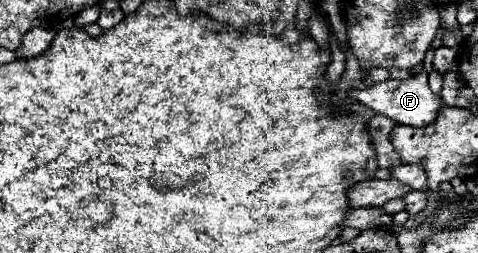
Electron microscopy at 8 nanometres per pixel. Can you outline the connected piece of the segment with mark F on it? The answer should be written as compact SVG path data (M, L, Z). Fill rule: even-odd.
M434 48L426 52L424 59L424 69L414 75L414 77L408 77L404 81L400 79L388 79L388 81L382 81L382 83L374 83L370 87L364 87L364 89L350 89L348 95L358 101L360 105L372 109L374 113L380 113L380 115L386 115L390 117L392 121L396 123L402 123L402 125L412 125L412 127L422 127L426 123L432 123L442 107L442 101L440 97L436 97L430 87L428 87L428 73L432 69L432 61L434 59Z

